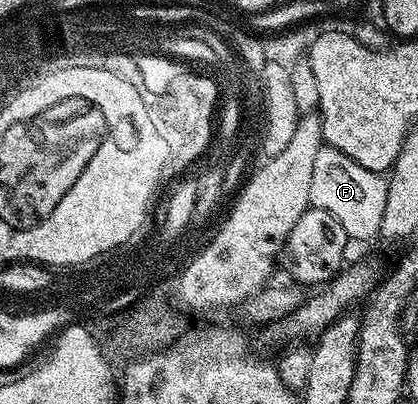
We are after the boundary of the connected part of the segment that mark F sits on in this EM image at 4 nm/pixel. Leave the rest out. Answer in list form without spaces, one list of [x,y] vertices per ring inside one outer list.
[[[324,146],[317,150],[317,159],[313,161],[313,182],[309,182],[310,207],[333,214],[333,218],[341,222],[348,241],[371,240],[379,236],[386,197],[387,182],[380,173],[365,170],[365,166],[353,162],[353,158],[341,154],[336,148]]]

